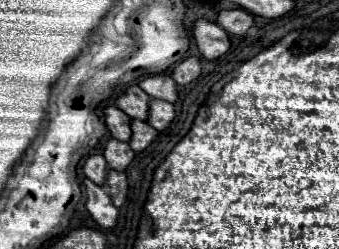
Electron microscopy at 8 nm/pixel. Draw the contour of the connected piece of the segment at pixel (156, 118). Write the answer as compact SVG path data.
M152 100L150 102L150 118L148 118L148 124L152 128L156 128L158 132L164 132L170 122L176 118L176 112L174 112L174 106L164 102L164 100Z

